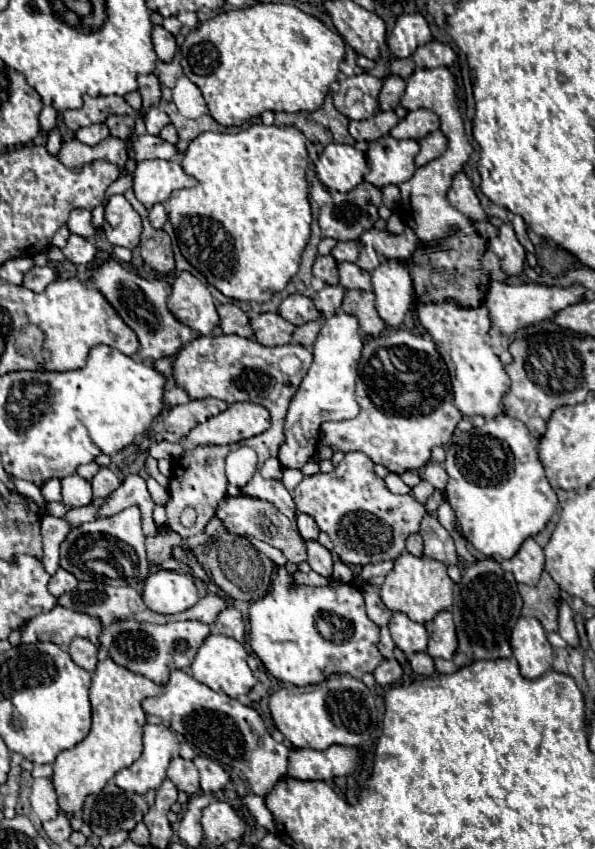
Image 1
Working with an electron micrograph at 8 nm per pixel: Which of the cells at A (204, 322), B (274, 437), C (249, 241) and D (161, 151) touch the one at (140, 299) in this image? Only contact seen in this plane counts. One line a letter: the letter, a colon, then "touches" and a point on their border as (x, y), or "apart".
A: touches (174, 315)
B: touches (183, 345)
C: apart
D: apart

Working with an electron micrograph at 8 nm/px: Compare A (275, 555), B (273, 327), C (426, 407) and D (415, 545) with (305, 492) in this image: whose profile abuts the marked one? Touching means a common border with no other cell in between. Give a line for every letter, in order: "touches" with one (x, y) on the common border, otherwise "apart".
A: apart
B: apart
C: touches (363, 453)
D: touches (407, 538)

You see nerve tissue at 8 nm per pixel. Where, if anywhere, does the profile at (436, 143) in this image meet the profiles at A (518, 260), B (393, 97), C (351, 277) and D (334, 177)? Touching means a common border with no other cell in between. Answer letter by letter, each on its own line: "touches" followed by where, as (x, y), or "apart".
A: apart
B: apart
C: apart
D: apart

